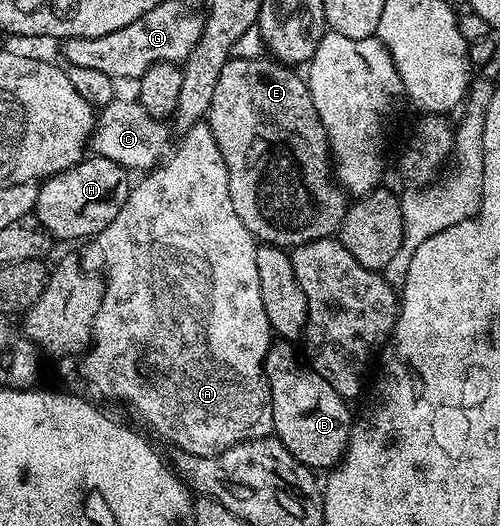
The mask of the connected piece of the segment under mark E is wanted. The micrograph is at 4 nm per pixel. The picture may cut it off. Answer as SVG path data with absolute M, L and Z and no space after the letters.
M230 58L219 74L205 119L219 146L219 154L223 154L223 162L227 162L231 206L239 214L239 222L262 245L286 250L336 237L347 207L346 193L335 183L323 122L316 113L306 81L293 72L296 71L292 67L272 58Z

